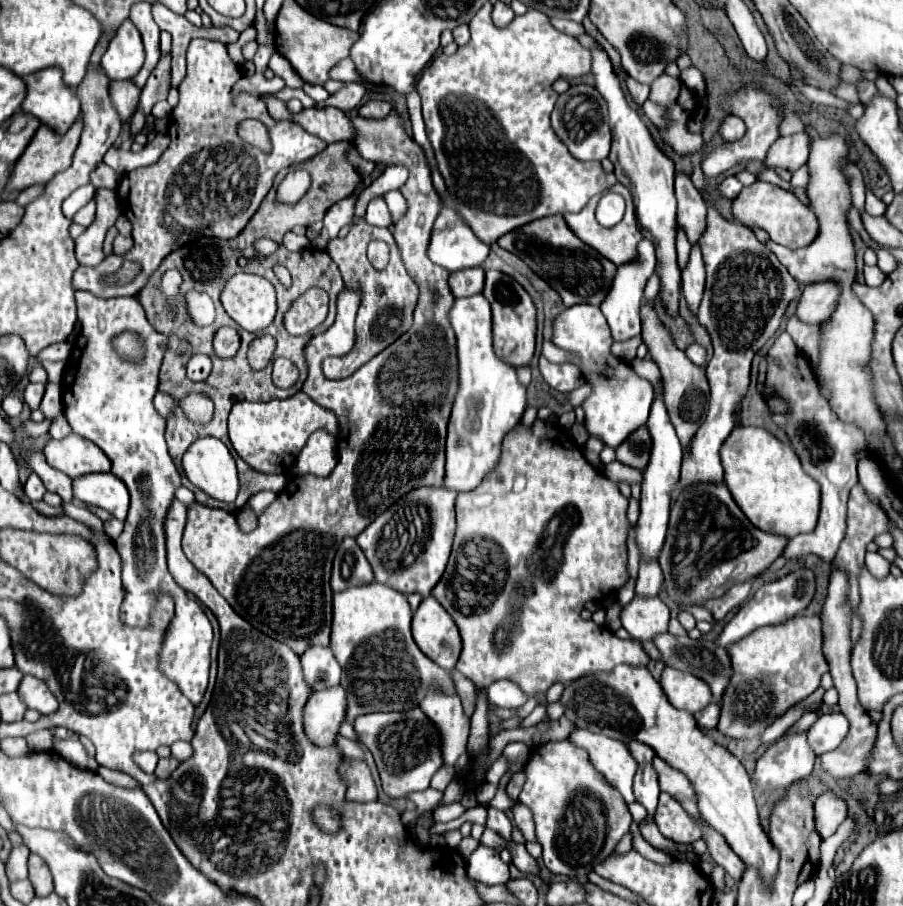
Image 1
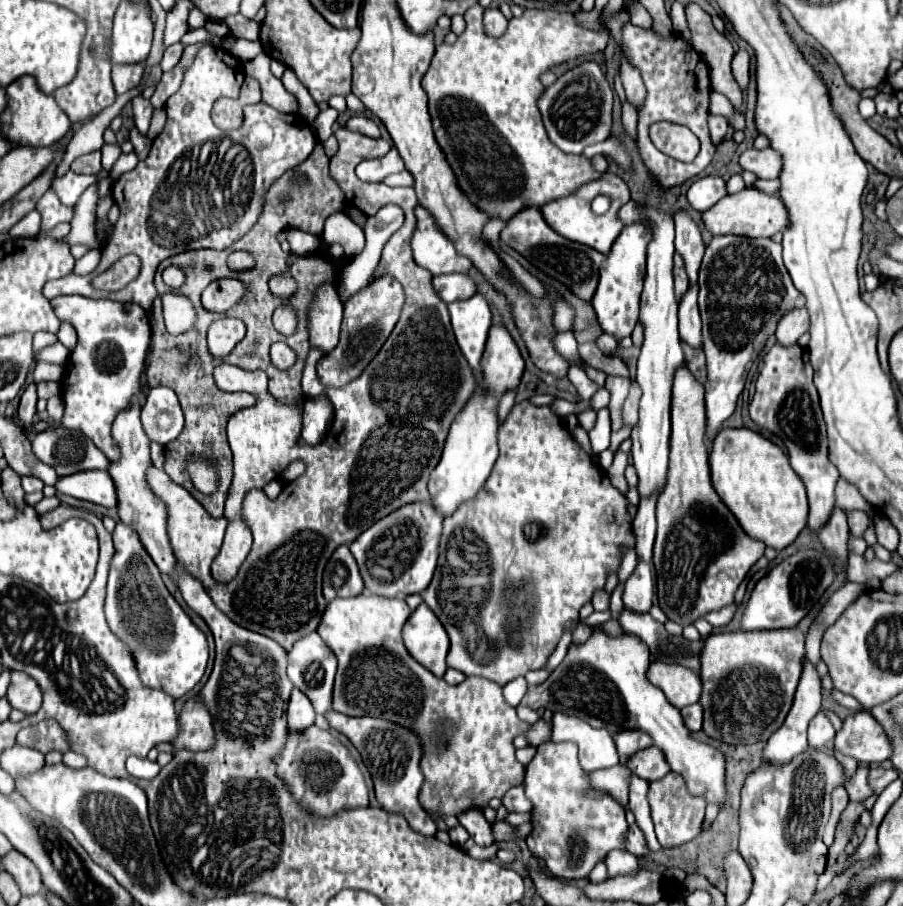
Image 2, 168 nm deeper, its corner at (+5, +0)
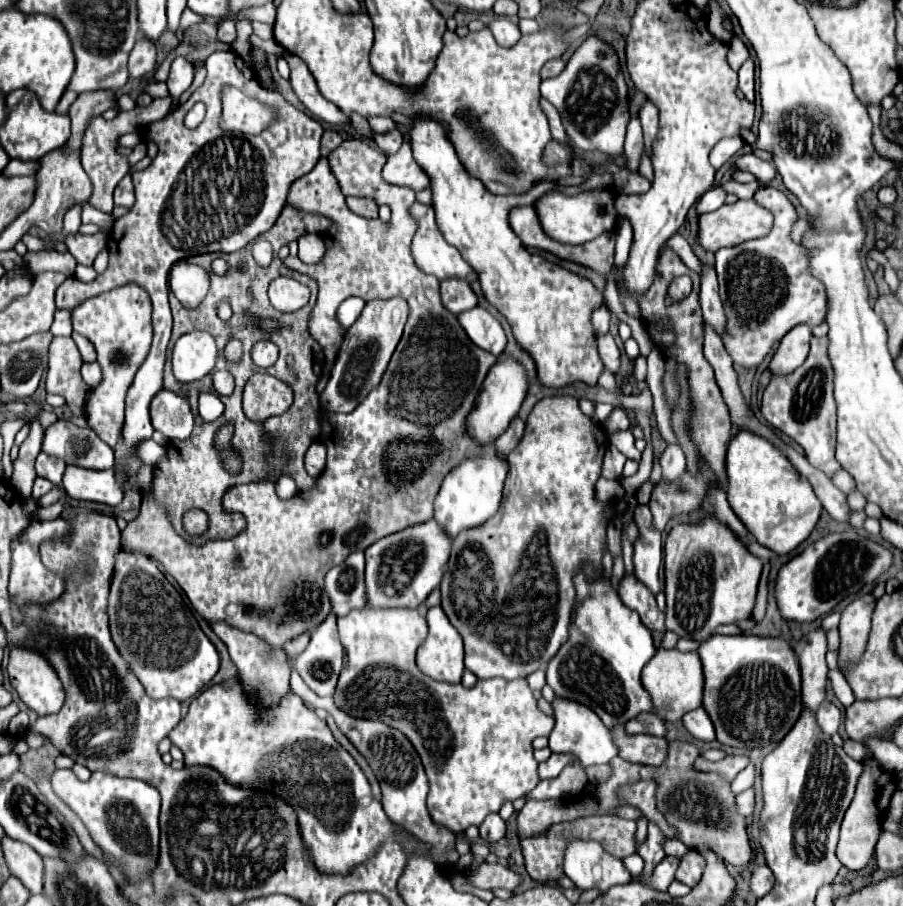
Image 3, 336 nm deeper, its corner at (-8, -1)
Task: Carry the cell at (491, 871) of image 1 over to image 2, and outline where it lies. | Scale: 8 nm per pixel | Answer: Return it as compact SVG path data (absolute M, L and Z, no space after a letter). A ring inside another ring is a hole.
M469 809L469 811L461 813L457 819L469 831L469 835L473 837L473 841L479 847L489 847L493 843L491 823L483 817L483 811L481 809Z

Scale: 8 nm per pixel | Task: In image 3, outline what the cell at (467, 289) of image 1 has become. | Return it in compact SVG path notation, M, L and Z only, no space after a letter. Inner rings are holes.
M456 278L440 282L440 298L442 298L444 308L456 316L478 304L476 294L472 292L470 284L466 280L456 280Z

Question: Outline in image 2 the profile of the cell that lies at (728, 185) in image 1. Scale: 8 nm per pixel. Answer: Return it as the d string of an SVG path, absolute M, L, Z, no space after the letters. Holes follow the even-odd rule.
M707 175L703 179L697 179L689 191L687 191L687 199L691 203L693 209L697 211L707 211L709 207L713 207L719 199L723 199L727 195L727 185L721 177L713 177Z

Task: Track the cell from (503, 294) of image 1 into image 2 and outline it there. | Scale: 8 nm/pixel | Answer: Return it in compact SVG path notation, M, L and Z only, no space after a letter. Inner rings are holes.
M491 307L491 313L493 325L489 329L481 367L485 367L485 385L489 385L489 389L497 389L497 393L505 393L507 389L515 389L519 385L525 361L511 333L503 325L497 307Z

